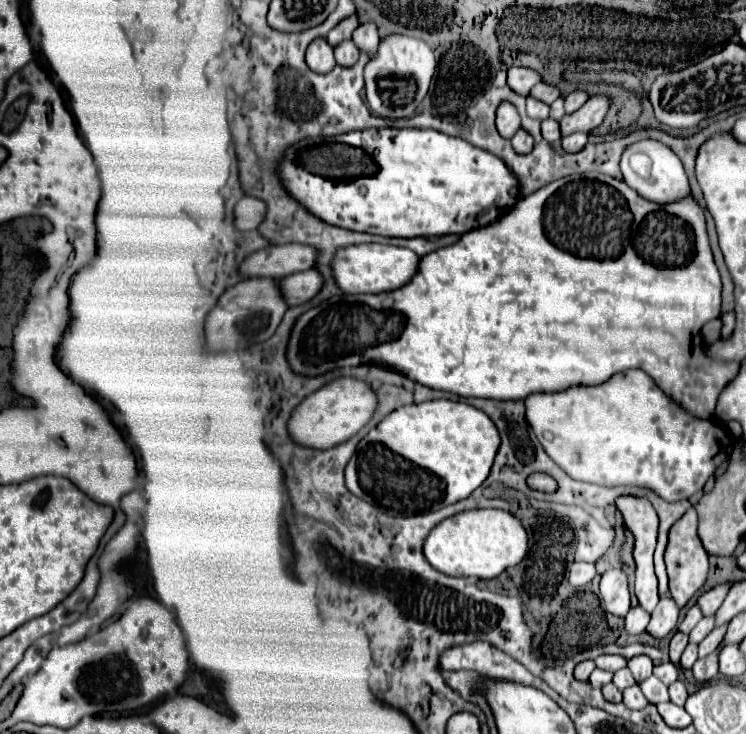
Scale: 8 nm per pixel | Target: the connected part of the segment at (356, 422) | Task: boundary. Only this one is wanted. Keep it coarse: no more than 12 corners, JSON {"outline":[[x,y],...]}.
{"outline":[[339,376],[289,420],[297,444],[327,450],[371,420],[377,392]]}

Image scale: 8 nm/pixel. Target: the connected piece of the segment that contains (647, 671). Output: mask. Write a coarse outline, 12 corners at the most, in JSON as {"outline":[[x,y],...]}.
{"outline":[[645,654],[629,660],[637,682],[651,676],[653,660]]}

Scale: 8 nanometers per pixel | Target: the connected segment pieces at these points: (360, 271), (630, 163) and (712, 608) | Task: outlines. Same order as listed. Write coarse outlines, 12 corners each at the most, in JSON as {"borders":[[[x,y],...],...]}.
{"borders":[[[409,248],[339,250],[333,272],[347,294],[405,286],[421,258]],[[657,140],[627,146],[621,174],[647,200],[691,192],[681,160]],[[727,584],[703,592],[697,606],[703,616],[715,614],[723,604]]]}

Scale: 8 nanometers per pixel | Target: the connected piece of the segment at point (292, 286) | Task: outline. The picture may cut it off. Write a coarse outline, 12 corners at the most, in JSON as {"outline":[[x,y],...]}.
{"outline":[[311,268],[281,280],[289,306],[313,300],[323,276]]}

